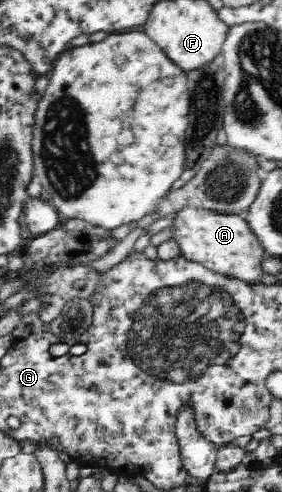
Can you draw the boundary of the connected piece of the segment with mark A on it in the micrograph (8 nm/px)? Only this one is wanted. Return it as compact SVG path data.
M184 206L176 213L172 226L173 239L179 245L183 258L247 283L260 281L264 273L262 261L266 255L248 227L247 220L241 219L238 214L227 215L203 207Z

